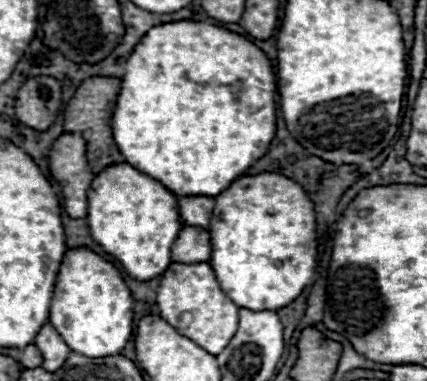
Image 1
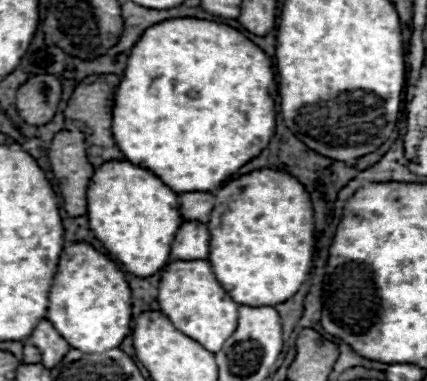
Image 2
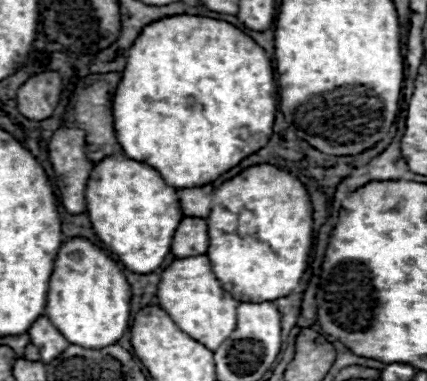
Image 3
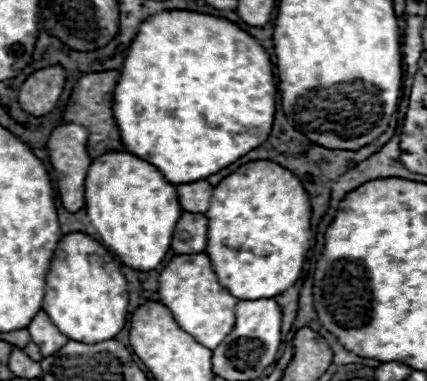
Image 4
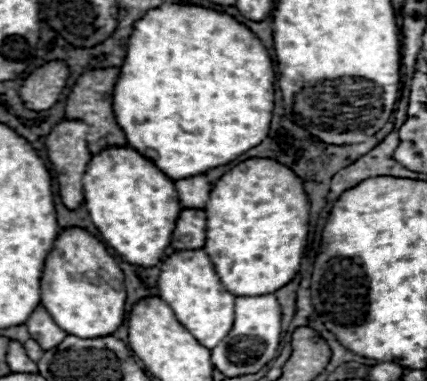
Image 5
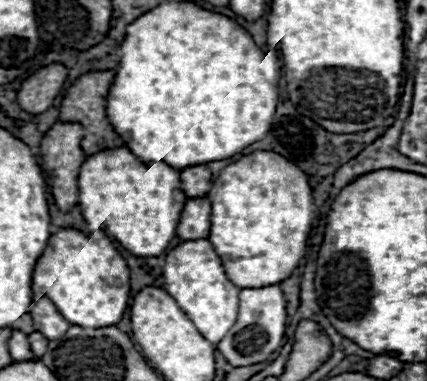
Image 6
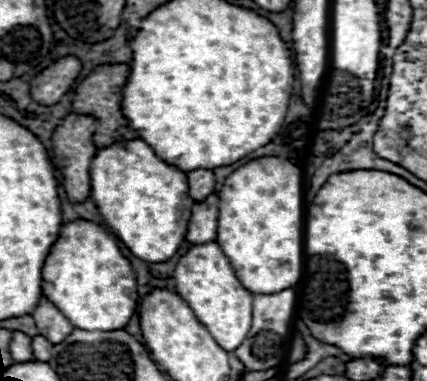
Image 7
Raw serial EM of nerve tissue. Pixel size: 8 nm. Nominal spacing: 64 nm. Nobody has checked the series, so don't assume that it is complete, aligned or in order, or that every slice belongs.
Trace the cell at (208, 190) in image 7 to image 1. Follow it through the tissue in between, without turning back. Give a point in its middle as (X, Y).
(195, 211)

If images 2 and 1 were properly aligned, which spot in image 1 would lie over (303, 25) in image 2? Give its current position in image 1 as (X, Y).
(303, 25)

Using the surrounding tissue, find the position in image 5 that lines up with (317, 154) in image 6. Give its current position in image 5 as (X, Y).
(312, 159)

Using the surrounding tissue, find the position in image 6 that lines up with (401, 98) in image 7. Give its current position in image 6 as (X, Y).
(422, 95)

